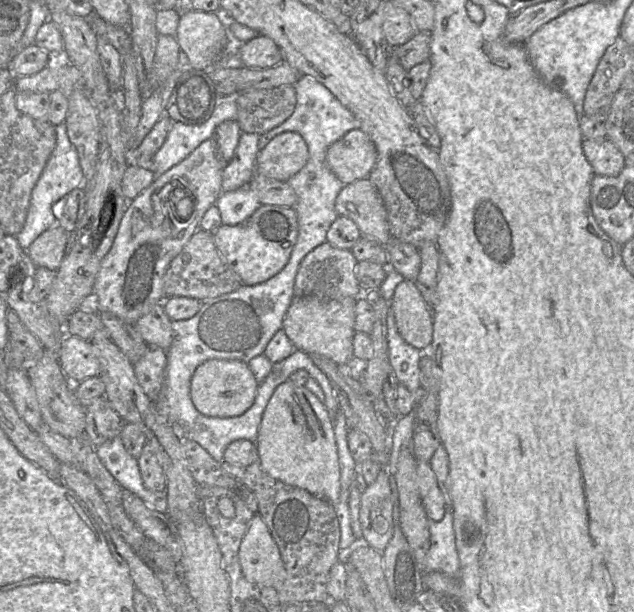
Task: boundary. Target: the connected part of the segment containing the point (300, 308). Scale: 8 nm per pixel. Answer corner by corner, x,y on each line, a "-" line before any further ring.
312,295
294,296
283,318
282,328
297,350
307,354
316,353
331,359
337,365
345,365
354,357
355,301
352,297
330,299

